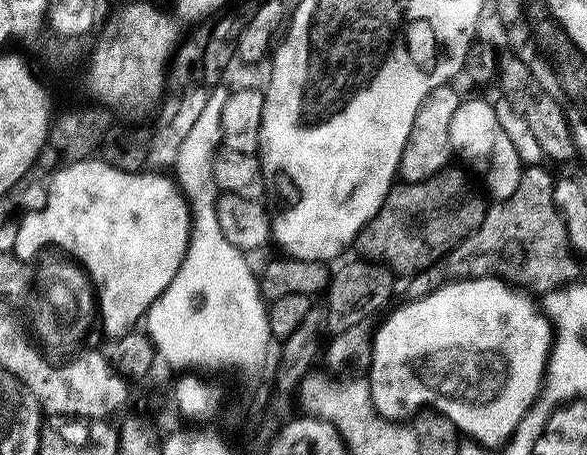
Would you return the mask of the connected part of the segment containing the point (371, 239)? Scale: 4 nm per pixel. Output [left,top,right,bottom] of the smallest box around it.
[353,165,488,277]

